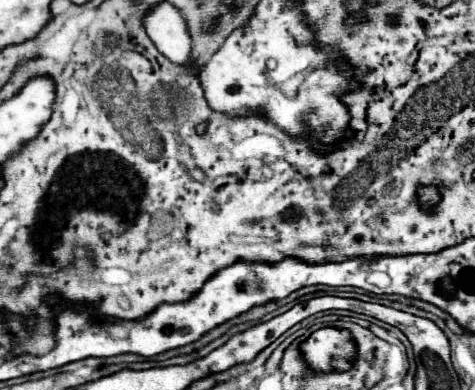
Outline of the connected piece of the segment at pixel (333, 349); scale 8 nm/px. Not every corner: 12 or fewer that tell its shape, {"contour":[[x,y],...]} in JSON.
{"contour":[[320,328],[302,344],[314,372],[352,366],[348,330]]}

